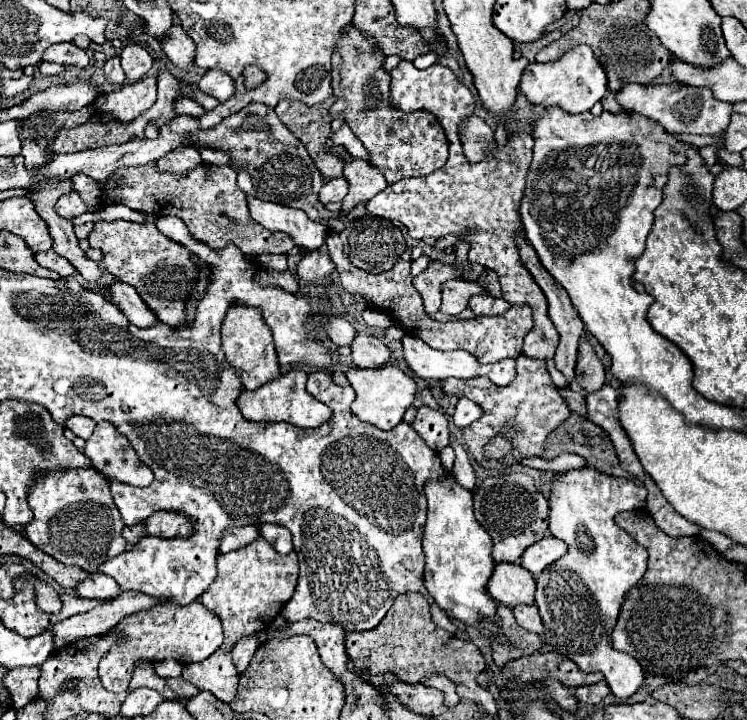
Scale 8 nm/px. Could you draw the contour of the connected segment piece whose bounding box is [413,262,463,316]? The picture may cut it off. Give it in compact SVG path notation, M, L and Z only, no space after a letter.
M431 262L427 270L423 270L419 276L415 276L413 284L417 292L423 298L425 312L431 316L441 306L441 284L453 278L463 278L463 270L455 264L443 264L443 262Z

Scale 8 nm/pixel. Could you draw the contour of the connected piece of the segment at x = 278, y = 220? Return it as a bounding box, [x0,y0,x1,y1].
[235,166,329,250]

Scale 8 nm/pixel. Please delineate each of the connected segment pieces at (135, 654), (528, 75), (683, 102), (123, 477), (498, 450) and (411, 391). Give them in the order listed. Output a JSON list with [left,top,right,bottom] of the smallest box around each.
[[99,600,223,692],[519,46,607,114],[615,84,731,136],[83,422,153,486],[485,436,513,460],[347,366,417,430]]

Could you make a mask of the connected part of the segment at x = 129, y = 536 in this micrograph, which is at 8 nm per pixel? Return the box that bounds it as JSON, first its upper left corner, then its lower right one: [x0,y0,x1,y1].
[123,522,145,546]

